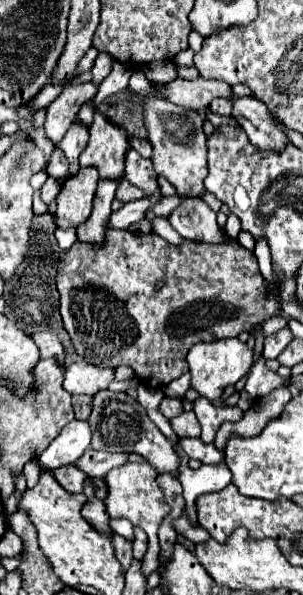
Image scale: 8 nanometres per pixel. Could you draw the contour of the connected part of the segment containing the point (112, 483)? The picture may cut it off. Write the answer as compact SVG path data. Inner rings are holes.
M126 463L122 467L114 467L106 477L106 513L112 519L128 519L132 525L144 529L148 533L148 553L142 561L142 573L148 577L154 569L158 569L158 527L162 519L170 513L168 503L160 487L156 485L156 469L150 463Z

